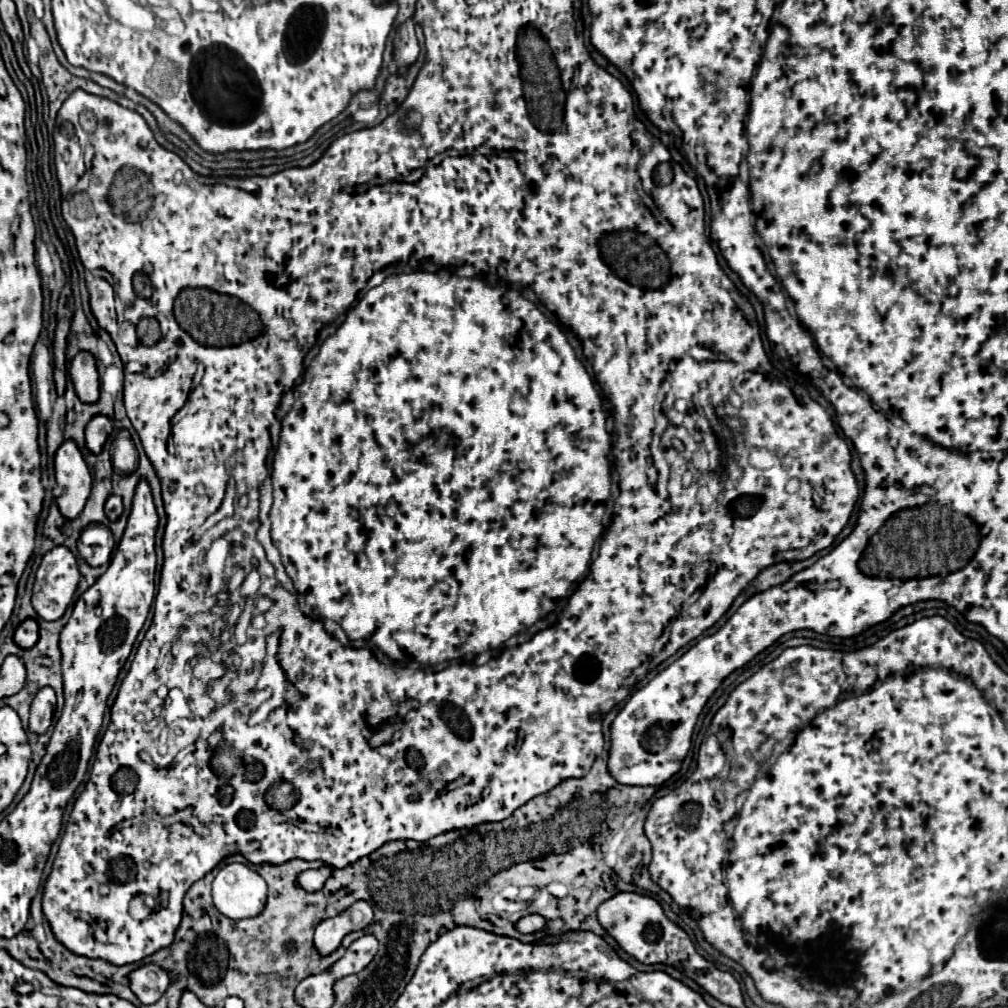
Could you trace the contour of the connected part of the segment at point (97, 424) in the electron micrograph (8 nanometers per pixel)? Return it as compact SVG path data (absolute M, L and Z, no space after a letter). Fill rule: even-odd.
M97 415L89 421L87 429L85 429L85 435L87 435L87 449L91 453L101 453L107 437L111 435L113 431L113 425L109 421L109 417L105 415Z

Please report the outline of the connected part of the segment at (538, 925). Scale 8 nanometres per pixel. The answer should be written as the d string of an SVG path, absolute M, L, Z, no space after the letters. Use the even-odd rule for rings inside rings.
M533 913L533 915L525 915L521 917L517 923L515 923L515 929L519 933L535 933L535 931L543 931L547 927L547 921L545 917Z

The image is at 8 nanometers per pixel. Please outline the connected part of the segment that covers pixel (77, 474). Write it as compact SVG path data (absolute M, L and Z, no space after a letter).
M65 441L55 455L57 488L54 499L65 519L75 519L91 493L91 473L77 445Z

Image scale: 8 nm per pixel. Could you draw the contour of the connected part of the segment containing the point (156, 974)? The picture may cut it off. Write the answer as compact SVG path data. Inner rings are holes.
M143 965L129 975L129 981L139 1001L145 1005L151 1005L165 993L165 989L171 983L171 977L167 971L163 971L157 965Z

